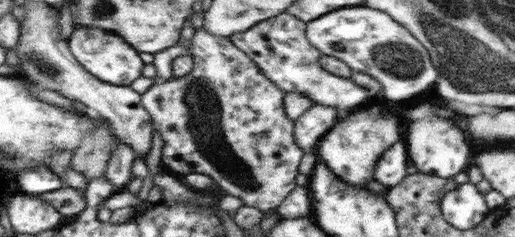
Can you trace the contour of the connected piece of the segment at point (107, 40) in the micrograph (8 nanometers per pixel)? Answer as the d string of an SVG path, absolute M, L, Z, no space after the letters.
M77 24L74 25L69 40L73 55L101 81L105 80L117 86L130 86L144 75L145 63L141 59L141 52L119 34L109 33L109 30L89 29L89 27Z

